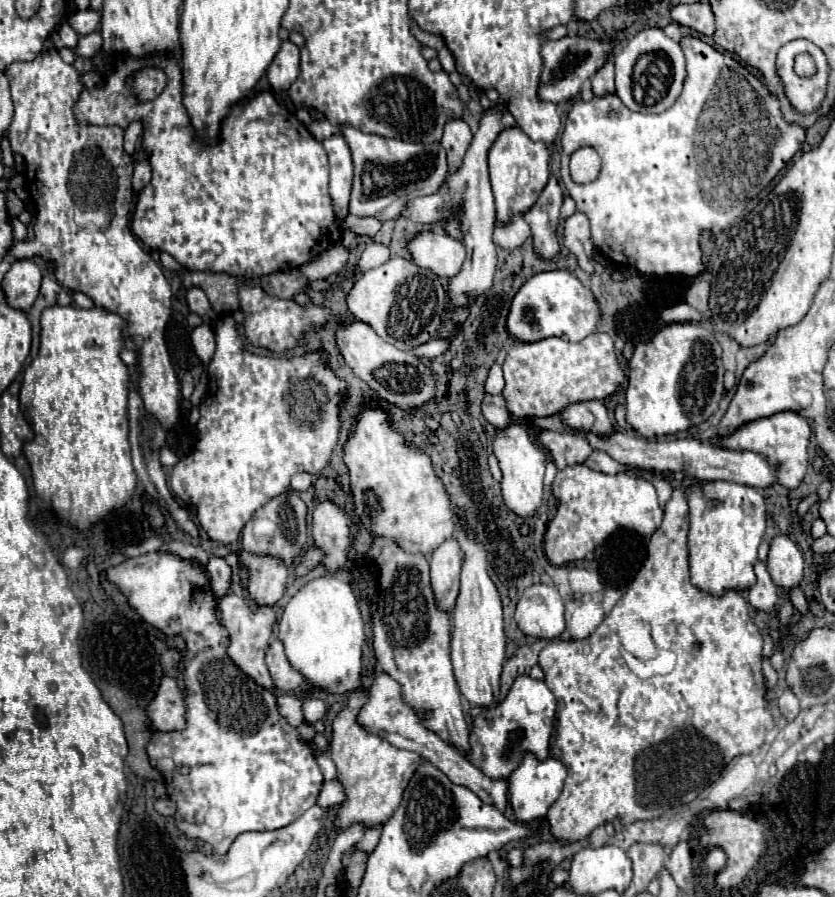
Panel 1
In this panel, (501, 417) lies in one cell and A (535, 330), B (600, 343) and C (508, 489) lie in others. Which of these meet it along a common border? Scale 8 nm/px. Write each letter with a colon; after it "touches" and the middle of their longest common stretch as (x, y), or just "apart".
A: apart
B: touches (508, 406)
C: touches (506, 426)

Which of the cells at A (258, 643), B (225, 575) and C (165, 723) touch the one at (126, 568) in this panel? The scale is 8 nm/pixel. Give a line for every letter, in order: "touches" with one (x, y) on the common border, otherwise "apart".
A: touches (232, 661)
B: touches (209, 581)
C: touches (186, 713)

